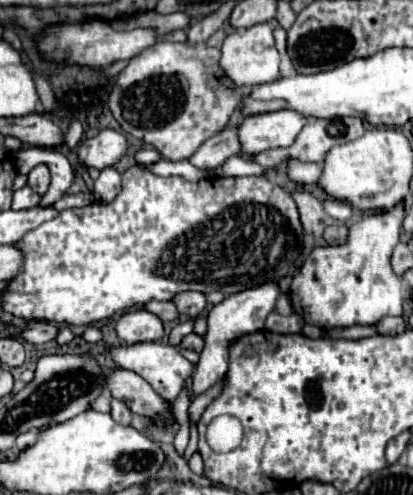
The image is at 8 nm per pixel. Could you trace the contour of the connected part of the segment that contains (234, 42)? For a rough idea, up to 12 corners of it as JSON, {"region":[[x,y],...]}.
{"region":[[270,24],[230,32],[220,68],[236,86],[274,82]]}

